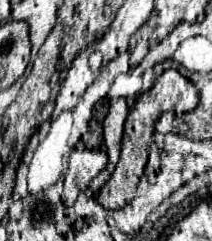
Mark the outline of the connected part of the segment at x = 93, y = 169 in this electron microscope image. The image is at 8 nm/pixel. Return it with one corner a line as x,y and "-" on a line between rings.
74,150
70,154
68,170
64,174
64,190
82,192
94,176
98,176
108,164
108,154
104,150

